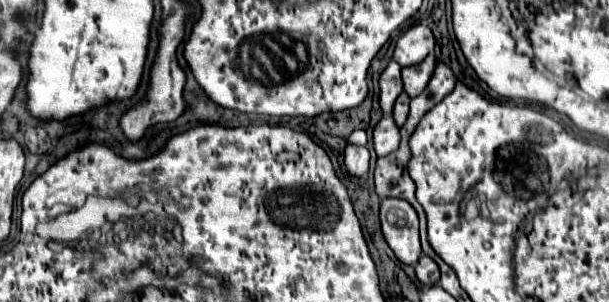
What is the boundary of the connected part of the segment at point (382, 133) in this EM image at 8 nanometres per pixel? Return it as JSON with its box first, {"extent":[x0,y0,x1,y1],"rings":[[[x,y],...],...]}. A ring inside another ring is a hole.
{"extent":[372,117,400,157],"rings":[[[382,117],[378,121],[378,125],[374,127],[372,141],[374,141],[374,151],[376,151],[378,157],[384,157],[384,155],[398,149],[400,133],[398,133],[398,127],[392,121],[392,117]]]}

